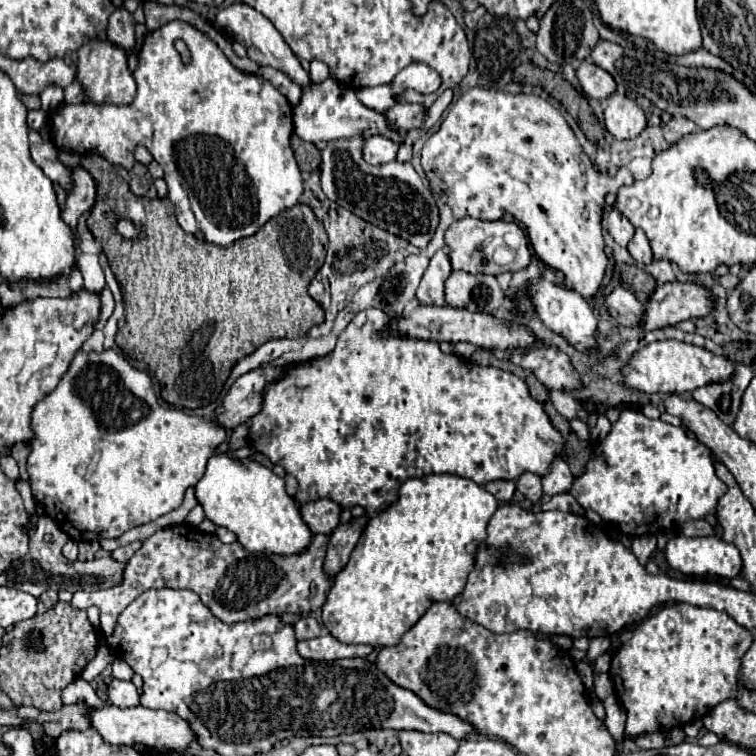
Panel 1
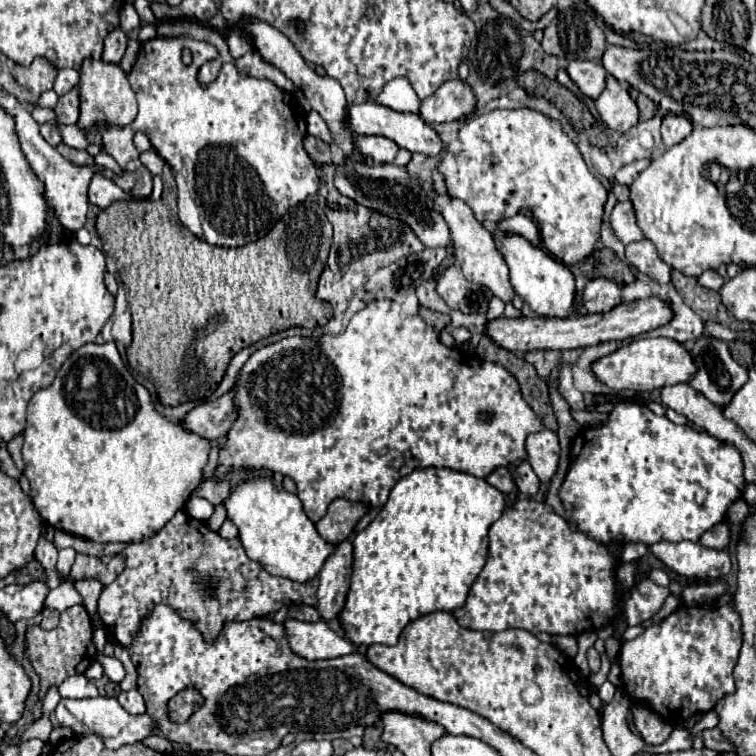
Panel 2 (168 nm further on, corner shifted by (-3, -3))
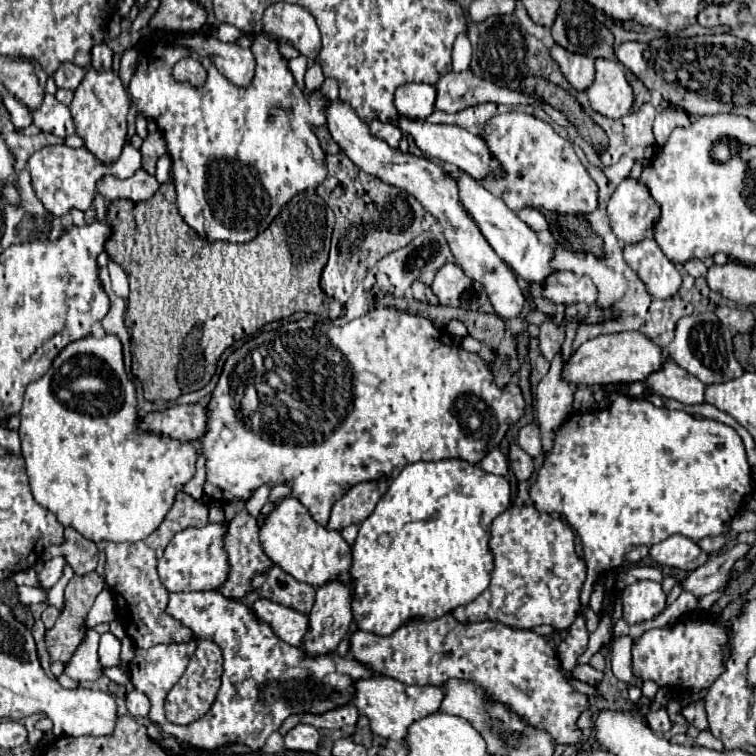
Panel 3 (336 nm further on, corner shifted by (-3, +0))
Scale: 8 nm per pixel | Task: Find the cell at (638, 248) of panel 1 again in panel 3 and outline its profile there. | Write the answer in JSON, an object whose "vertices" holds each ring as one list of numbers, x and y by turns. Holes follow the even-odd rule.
{"vertices":[[655,239,625,245,623,257,627,265,643,279,651,295,659,299,677,295,681,287,681,275,675,265,663,255]]}

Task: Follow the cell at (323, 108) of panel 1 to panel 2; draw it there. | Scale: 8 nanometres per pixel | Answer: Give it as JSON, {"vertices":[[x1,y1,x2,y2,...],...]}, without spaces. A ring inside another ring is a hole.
{"vertices":[[363,102,359,106,349,106,347,126,357,136,365,136,365,134,387,136,393,142,397,142,399,148,405,148,405,150,409,150,413,154,419,152,419,154,425,154,425,156,439,156,439,154,445,152,445,144,441,142,441,138,435,132,435,128,429,126,427,122,423,122,419,114,395,112,395,110,391,110,387,106,381,106,381,104,375,104,375,102]]}

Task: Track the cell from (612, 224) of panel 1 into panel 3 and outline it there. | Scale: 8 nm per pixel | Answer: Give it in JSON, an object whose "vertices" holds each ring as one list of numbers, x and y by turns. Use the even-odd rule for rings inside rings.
{"vertices":[[627,177,619,183,619,187,615,189,615,193,609,199,607,215,609,215,609,223,611,223,613,233,623,243,637,243,641,239,653,237,653,223,657,219,657,205,649,197,649,191,635,179]]}

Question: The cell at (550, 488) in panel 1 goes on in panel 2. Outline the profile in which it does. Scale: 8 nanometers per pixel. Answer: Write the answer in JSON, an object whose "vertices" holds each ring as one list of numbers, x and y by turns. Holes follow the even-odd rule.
{"vertices":[[547,428,529,434,527,442,525,442,525,452,527,452,527,462,533,466,539,480,549,482,549,478,555,474,557,462,559,462,557,434]]}

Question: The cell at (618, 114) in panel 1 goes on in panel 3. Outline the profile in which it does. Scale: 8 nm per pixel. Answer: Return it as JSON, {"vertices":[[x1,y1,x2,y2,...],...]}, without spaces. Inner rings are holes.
{"vertices":[[597,59,595,69,597,77,587,89,591,107,609,119,625,117,633,105,633,89,621,65,615,59]]}

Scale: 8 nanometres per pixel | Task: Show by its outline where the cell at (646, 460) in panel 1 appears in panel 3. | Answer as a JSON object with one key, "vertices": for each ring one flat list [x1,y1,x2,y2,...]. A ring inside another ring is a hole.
{"vertices":[[621,395,609,409,603,411,593,411,593,413,575,413,571,415,557,431,557,439,555,439,555,447,549,453,549,457,545,459,543,467,539,469,537,481,531,487,531,499,537,505,537,509,545,511,545,513,553,513,557,511,559,515,563,515,569,525,577,531,577,535,581,537,581,543,585,545,585,561,589,567,589,577,587,583,583,584,580,595,580,603,582,606,588,605,593,590,593,585,599,574,611,569,617,569,623,555,637,547,637,545,655,545,663,539,667,539,669,535,681,533,685,537,709,537,709,535,719,535,727,529,729,521,733,519,733,515,739,511,739,507,743,505,745,495,751,493,751,467,747,463,747,455,741,443,741,437,735,433,735,429,717,423,713,419,697,419,693,415,687,415,685,411,669,411,665,407,655,407,653,403,649,403,647,399,633,399,627,395]]}

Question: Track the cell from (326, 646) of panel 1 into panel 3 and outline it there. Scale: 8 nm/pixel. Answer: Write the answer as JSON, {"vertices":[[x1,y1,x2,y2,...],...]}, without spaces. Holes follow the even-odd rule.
{"vertices":[[261,599,253,605,253,613,271,625,271,629,283,639,287,641,289,645,293,647,303,647,303,639,305,639,305,633,309,629,309,619,307,615,295,611,295,609,289,609,285,605,279,605,279,603,273,603,269,599]]}

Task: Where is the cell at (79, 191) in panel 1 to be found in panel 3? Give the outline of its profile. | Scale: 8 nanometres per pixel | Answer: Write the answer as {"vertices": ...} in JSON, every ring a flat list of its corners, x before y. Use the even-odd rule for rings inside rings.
{"vertices":[[139,169,129,179,117,177,103,177,97,181,97,193,103,195,107,201,115,199,131,199,131,201,147,201,159,189,157,179,143,169]]}

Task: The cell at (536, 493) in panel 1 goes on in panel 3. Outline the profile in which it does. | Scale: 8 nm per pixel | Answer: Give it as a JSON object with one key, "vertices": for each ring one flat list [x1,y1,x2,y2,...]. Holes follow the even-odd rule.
{"vertices":[[511,445,511,449,509,449,509,465,519,481,527,481,535,471,533,459,517,445]]}

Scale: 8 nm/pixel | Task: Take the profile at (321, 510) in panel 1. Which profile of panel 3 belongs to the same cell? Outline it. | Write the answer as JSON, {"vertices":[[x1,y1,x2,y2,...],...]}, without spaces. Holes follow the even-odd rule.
{"vertices":[[381,479,377,483,355,485,353,489,349,489,349,493,345,493,345,497,341,497,333,505,327,529,341,531,343,527,347,527,351,523,357,523,357,525,363,523,369,517,369,513,373,513,377,501,385,495,385,491,387,491,385,479]]}

